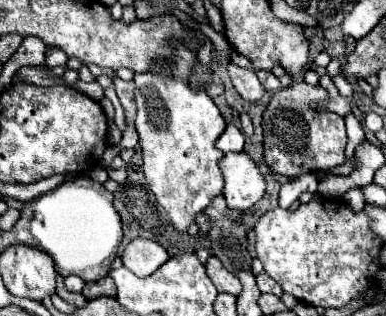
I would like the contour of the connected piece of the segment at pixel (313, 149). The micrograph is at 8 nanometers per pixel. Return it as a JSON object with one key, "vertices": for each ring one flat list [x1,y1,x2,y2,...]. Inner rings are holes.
{"vertices":[[295,83,287,89,281,89,271,97,265,113,263,113,263,145,265,145,265,161,267,165,287,177,299,177,311,171,329,171,337,165,345,163,345,121,335,113,319,113,311,109,315,101,327,99,327,91,323,87,311,87,307,83]]}

